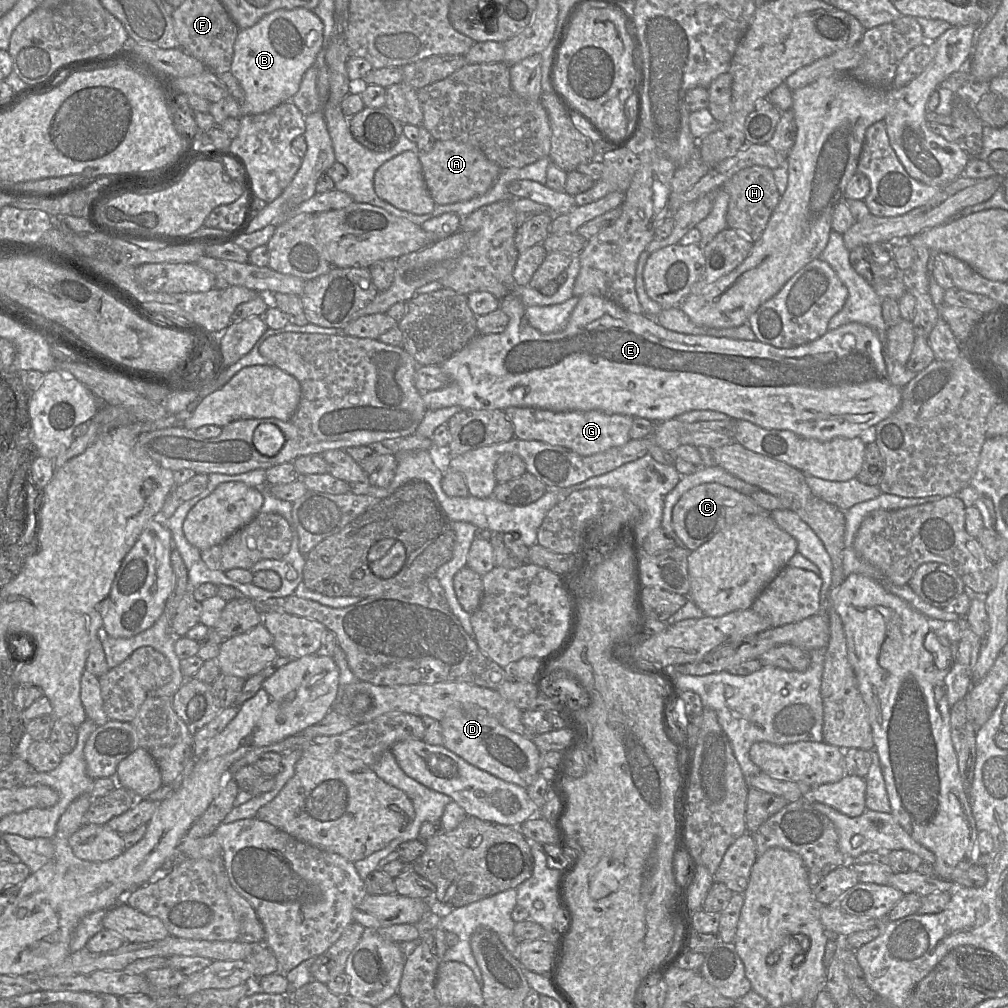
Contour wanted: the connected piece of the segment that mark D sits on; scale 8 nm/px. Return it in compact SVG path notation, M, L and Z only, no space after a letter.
M471 703L454 705L440 723L443 746L467 763L525 789L540 773L541 752L531 737L524 737L503 727L485 709Z

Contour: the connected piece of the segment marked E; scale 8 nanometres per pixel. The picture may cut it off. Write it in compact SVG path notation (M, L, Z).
M513 293L500 300L499 308L509 317L506 329L498 334L477 334L461 351L440 365L448 378L448 384L438 390L422 393L422 399L427 410L437 410L450 406L459 406L461 409L499 409L503 411L508 407L534 407L553 412L599 410L606 414L645 418L654 423L675 418L691 410L714 410L722 412L730 418L746 420L763 428L790 430L805 438L828 441L836 437L854 438L859 436L865 429L876 426L880 421L892 415L900 406L902 399L902 388L893 385L888 378L881 340L871 327L860 323L848 323L835 330L828 330L820 338L803 345L792 348L777 348L758 340L737 340L674 332L656 323L655 318L629 312L615 302L593 294L582 295L565 327L558 332L549 334L543 334L529 324L525 314L525 305Z

